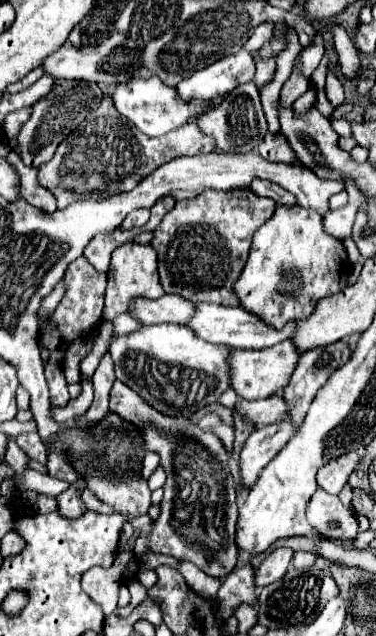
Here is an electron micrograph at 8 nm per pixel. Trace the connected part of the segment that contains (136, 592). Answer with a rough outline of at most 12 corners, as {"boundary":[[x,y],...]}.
{"boundary":[[139,581],[129,583],[130,603],[126,609],[116,609],[116,615],[127,617],[138,603],[148,597]]}

